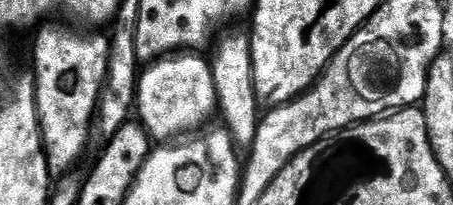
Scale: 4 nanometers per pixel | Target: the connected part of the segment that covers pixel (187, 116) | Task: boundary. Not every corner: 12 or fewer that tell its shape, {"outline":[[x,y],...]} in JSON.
{"outline":[[183,53],[137,83],[142,126],[156,139],[216,110],[212,64]]}

